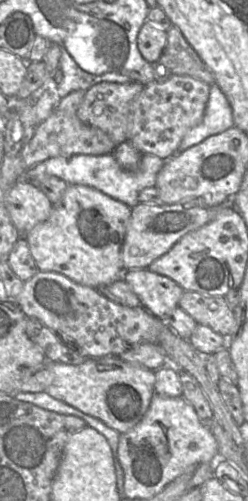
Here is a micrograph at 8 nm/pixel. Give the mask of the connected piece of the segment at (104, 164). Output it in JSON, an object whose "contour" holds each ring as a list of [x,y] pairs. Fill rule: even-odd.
{"contour":[[[76,154],[70,157],[53,157],[40,162],[26,170],[24,178],[33,181],[55,176],[68,185],[85,185],[94,188],[132,208],[139,203],[138,195],[140,191],[155,186],[157,175],[164,163],[165,161],[157,156],[142,154],[138,168],[133,172],[129,172],[119,166],[113,154]]]}

